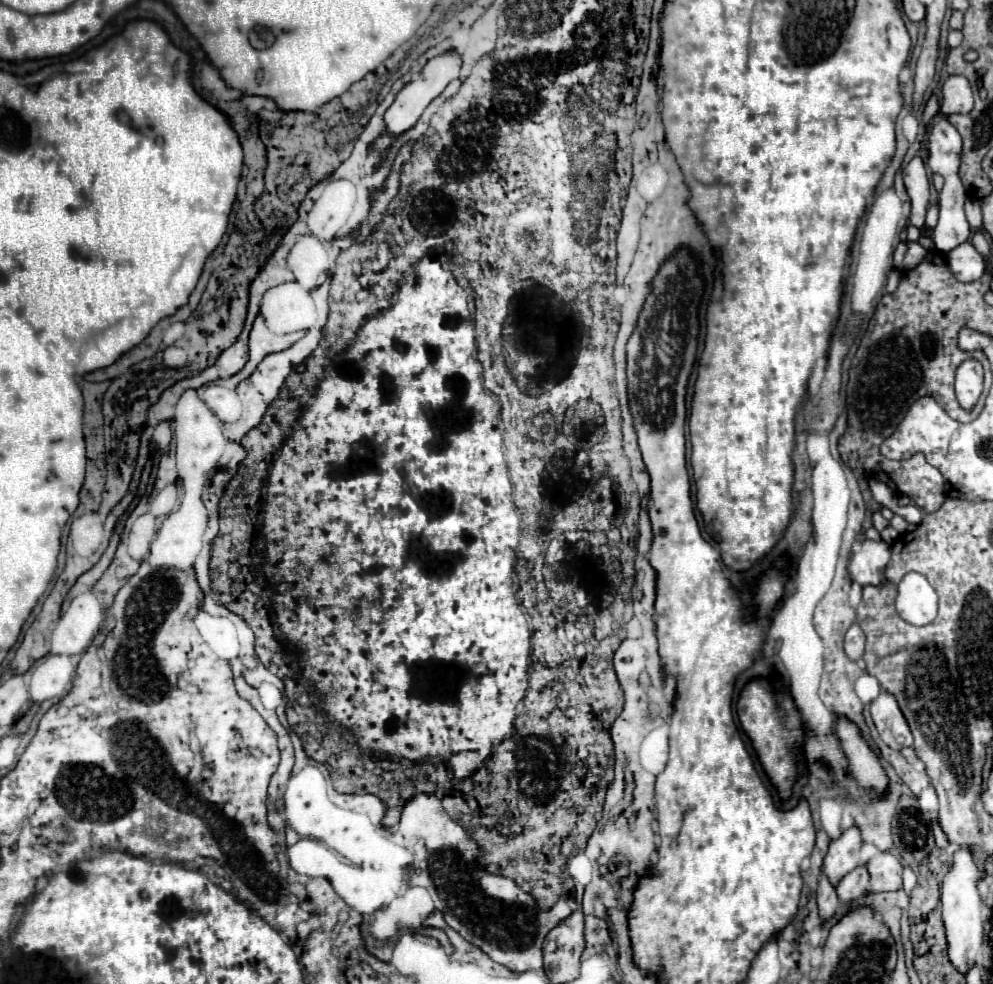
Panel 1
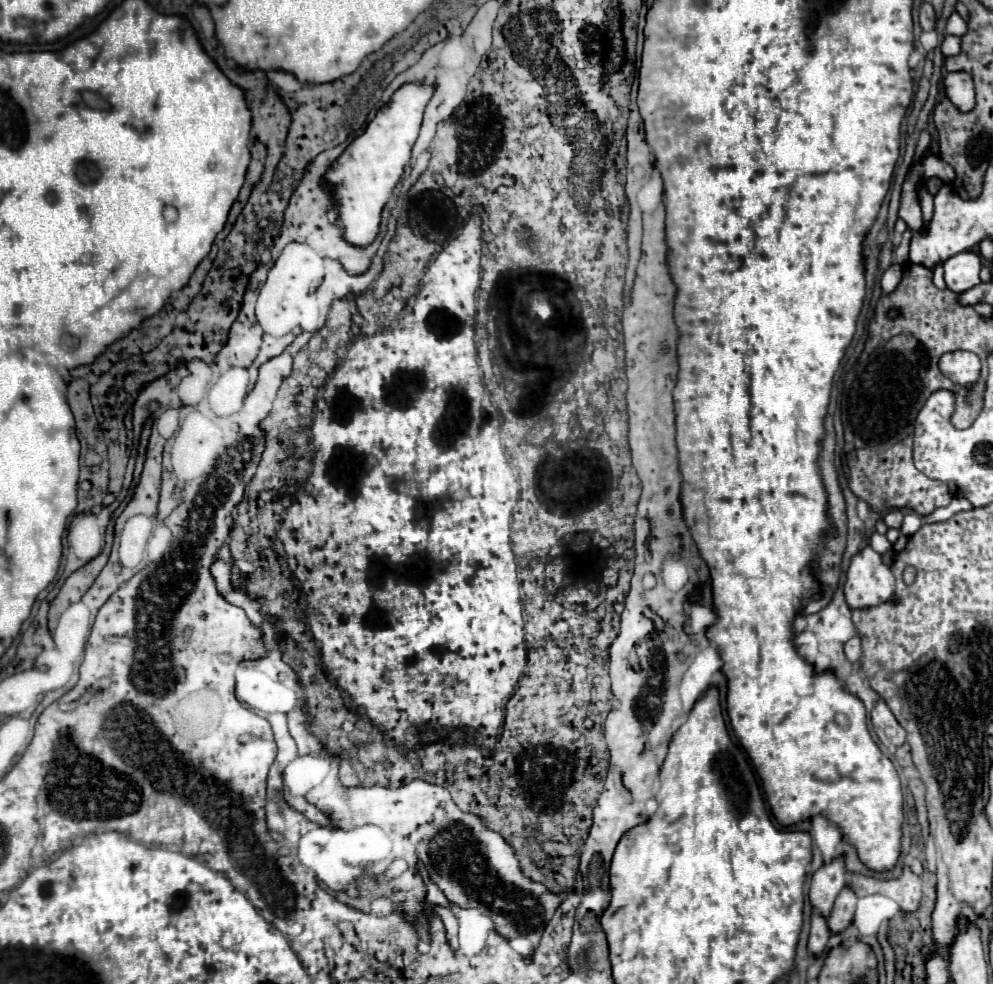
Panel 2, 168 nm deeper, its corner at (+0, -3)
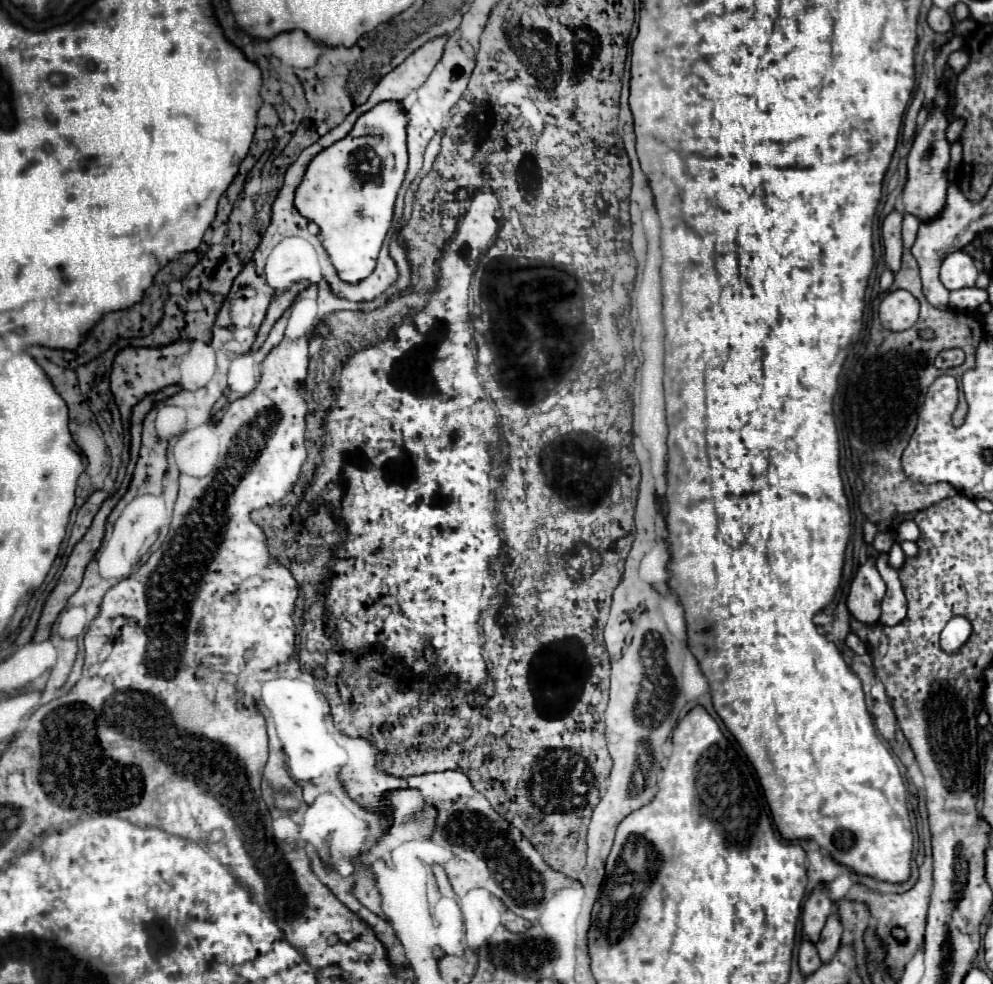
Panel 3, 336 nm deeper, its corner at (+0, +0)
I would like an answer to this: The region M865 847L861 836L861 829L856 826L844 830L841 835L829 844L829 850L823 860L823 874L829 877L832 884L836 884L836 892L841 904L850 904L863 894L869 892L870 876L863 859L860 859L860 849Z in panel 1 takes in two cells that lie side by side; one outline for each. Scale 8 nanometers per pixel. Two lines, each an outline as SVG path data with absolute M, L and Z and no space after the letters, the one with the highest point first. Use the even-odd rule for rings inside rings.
M856 826L844 830L837 839L831 840L823 860L823 874L829 877L832 884L839 883L842 877L863 862L860 859L862 846L865 847L861 829Z
M862 862L855 869L849 871L845 877L836 884L836 892L841 904L850 904L863 894L869 892L869 871Z

